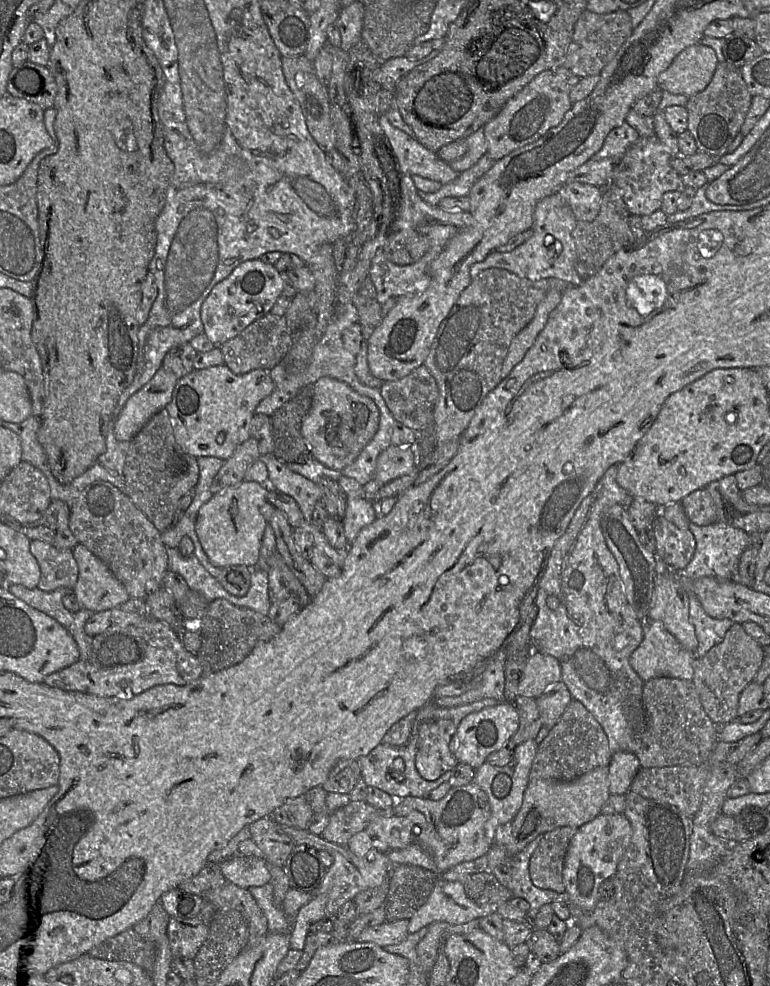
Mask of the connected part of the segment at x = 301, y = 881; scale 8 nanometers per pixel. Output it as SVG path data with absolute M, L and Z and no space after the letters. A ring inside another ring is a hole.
M296 844L283 869L291 888L313 892L321 884L328 868L324 866L314 847Z

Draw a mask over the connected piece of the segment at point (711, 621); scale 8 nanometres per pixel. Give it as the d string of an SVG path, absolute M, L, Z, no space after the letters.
M694 593L689 594L690 620L695 626L698 639L696 657L703 657L716 644L723 641L726 632L734 624L731 619L709 616Z

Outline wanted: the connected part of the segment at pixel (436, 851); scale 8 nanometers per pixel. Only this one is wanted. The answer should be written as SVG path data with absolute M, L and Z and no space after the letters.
M473 782L451 787L447 794L439 800L413 796L394 799L392 806L394 816L406 816L413 810L420 811L426 818L424 828L413 827L413 834L416 836L415 844L431 855L440 873L462 862L486 855L492 846L484 831L484 825L490 817L488 797Z

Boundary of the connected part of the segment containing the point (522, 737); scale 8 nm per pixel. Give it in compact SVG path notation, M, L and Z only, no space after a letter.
M517 696L514 704L519 714L519 727L510 740L519 745L527 740L535 739L543 725L536 699Z

